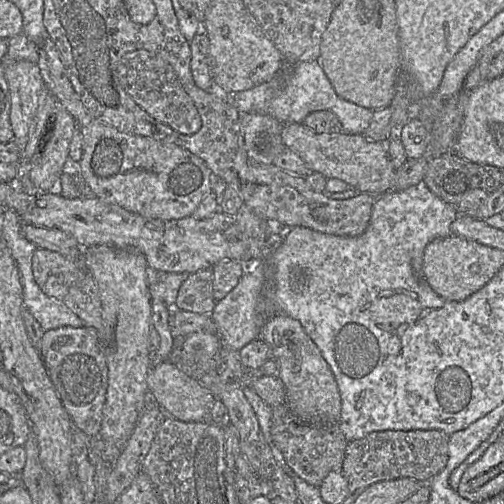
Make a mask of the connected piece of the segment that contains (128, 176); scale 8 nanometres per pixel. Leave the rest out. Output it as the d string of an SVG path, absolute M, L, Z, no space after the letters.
M51 38L38 46L38 54L38 66L44 77L49 77L50 92L59 106L73 116L82 135L82 157L77 173L89 195L146 218L178 220L191 217L205 195L211 192L213 174L205 162L180 146L126 134L95 119L75 92Z

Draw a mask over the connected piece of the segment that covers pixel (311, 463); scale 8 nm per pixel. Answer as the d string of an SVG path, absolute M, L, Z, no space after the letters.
M283 403L271 408L271 435L292 470L310 485L319 488L332 471L342 472L342 463L348 440L339 424L312 426L299 423Z

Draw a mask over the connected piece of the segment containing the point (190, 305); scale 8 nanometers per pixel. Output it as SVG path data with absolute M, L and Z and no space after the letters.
M212 269L190 274L181 285L175 306L178 310L211 315L216 305L213 297Z

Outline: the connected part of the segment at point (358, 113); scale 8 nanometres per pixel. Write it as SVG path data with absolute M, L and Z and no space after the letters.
M318 60L298 62L290 67L284 66L283 70L274 79L251 89L232 94L231 102L240 113L267 114L281 123L303 123L308 114L314 111L329 110L338 118L342 128L341 132L349 134L363 134L373 117L372 110L356 105L337 95Z

